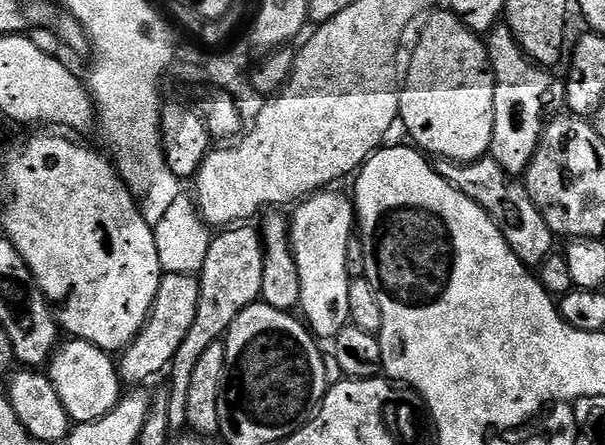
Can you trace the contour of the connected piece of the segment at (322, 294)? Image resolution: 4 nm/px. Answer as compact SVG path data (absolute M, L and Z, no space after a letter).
M324 188L300 201L294 207L295 215L290 215L291 253L295 256L297 272L301 280L301 300L298 309L303 310L302 317L316 339L333 340L351 321L349 316L349 284L351 277L345 268L345 256L348 246L353 242L353 231L357 226L355 207L352 199L338 194L335 188Z

